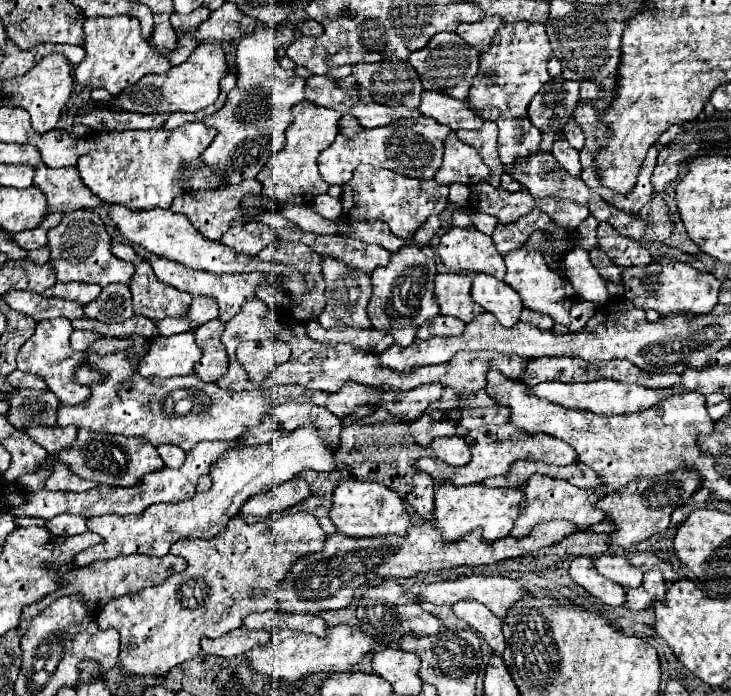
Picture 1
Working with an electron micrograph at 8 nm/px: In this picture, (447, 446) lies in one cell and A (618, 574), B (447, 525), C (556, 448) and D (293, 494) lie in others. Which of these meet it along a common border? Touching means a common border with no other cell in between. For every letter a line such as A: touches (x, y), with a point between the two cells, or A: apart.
A: apart
B: apart
C: touches (454, 465)
D: apart

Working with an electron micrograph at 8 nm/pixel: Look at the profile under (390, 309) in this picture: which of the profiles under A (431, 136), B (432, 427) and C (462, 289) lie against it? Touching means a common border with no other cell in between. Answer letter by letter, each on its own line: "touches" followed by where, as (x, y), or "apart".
A: apart
B: apart
C: touches (433, 293)

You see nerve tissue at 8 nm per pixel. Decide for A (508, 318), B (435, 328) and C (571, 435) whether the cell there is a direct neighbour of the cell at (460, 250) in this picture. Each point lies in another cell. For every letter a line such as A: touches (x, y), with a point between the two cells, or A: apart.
A: touches (490, 274)
B: apart
C: apart

